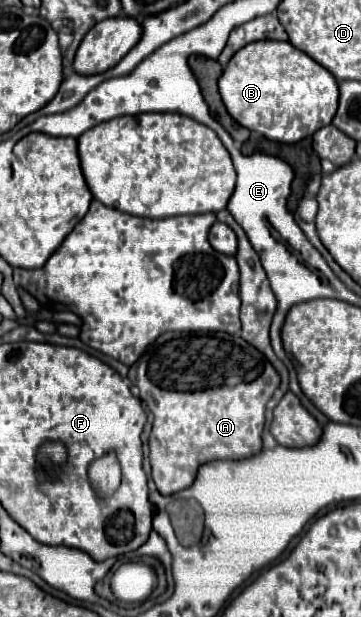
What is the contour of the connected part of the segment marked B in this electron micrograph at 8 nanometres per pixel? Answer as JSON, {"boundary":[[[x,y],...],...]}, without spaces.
{"boundary":[[[259,40],[241,48],[219,78],[229,114],[245,128],[269,140],[293,144],[331,124],[339,102],[339,84],[321,64],[289,42]]]}

